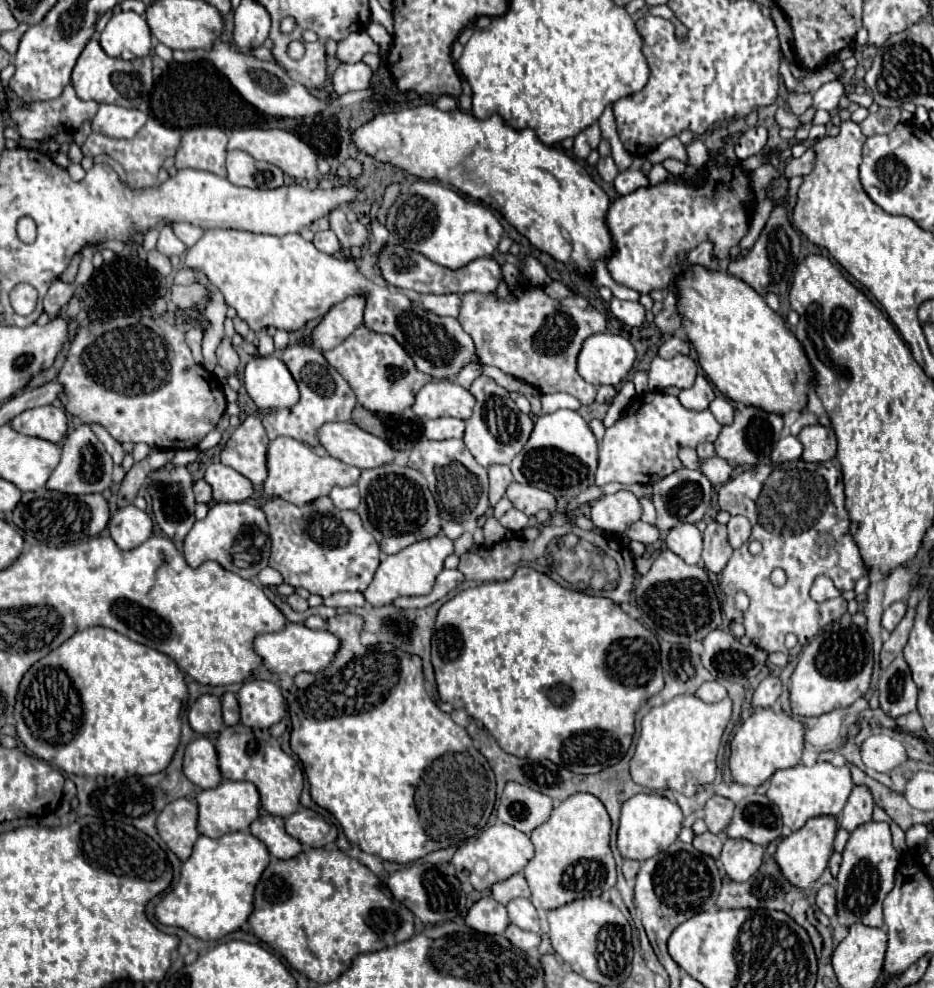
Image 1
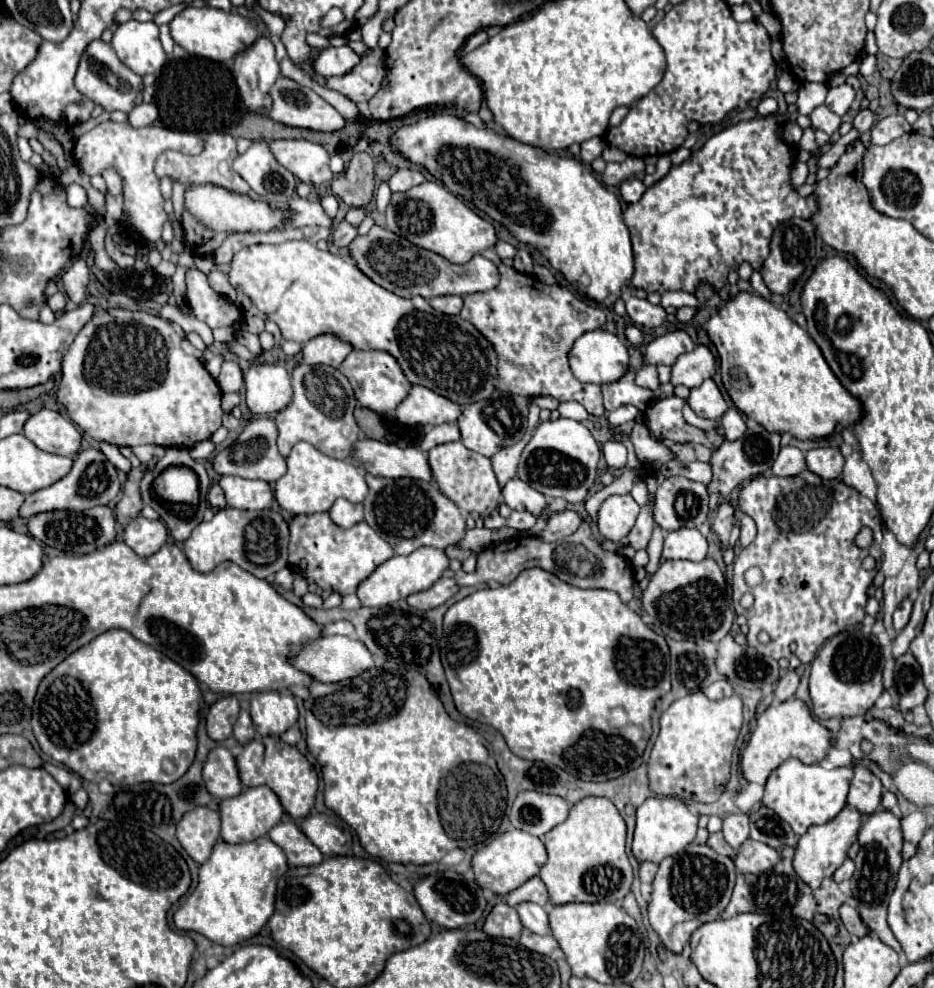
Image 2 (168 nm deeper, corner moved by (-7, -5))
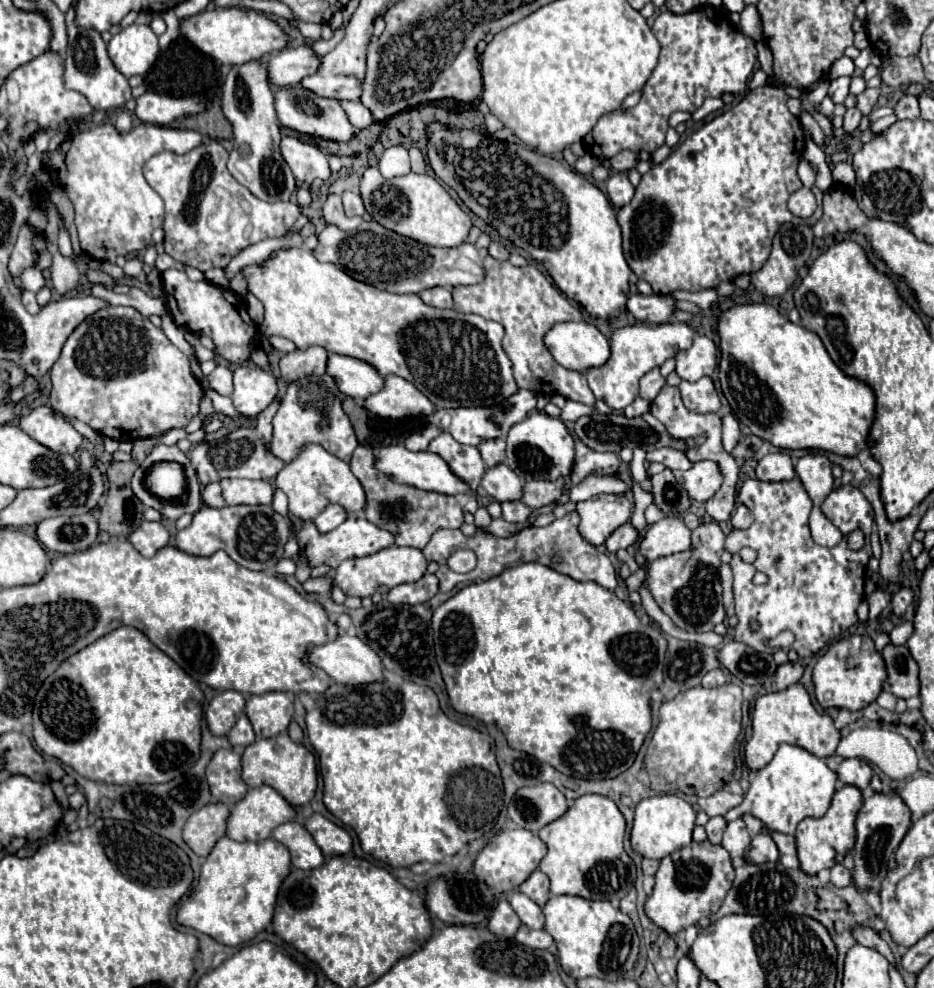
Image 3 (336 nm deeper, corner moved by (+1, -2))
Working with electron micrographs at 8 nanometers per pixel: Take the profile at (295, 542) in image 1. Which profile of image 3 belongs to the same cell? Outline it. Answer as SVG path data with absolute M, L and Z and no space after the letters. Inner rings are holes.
M350 516L344 524L340 524L338 528L334 528L334 530L330 530L326 534L320 534L318 528L314 526L314 522L306 520L306 522L302 522L302 528L296 530L294 538L298 540L298 546L300 546L302 554L304 554L304 558L308 560L310 568L316 568L316 566L322 566L322 564L326 564L330 568L338 568L338 564L348 560L348 558L354 558L354 556L364 558L364 556L370 556L370 554L394 544L390 532L374 526L372 522L368 522L362 516L360 518Z

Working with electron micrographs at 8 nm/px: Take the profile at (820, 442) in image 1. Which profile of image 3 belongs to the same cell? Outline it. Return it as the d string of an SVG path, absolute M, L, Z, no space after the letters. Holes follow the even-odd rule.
M804 454L796 464L796 474L800 476L808 496L814 504L822 504L824 496L832 492L832 464L822 454Z

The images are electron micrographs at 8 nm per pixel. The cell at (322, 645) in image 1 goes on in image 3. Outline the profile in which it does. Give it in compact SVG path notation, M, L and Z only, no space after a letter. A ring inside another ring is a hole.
M338 634L336 640L312 648L308 652L308 662L322 668L338 684L368 684L372 680L384 680L382 664L376 652L372 652L372 648L368 648L368 644L364 644L360 638L348 634Z

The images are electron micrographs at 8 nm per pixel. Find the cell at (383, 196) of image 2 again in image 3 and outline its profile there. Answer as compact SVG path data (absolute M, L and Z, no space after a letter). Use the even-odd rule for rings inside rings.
M392 146L388 148L382 158L380 158L380 164L378 164L378 170L384 178L392 178L392 174L395 177L404 176L411 172L410 159L408 150L404 150L402 146Z

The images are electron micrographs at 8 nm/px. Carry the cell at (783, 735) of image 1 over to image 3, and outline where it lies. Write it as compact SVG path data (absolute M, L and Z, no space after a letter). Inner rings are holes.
M792 684L784 692L772 692L756 700L752 714L752 738L746 742L744 758L750 770L760 770L772 760L780 744L796 744L818 758L826 758L836 752L838 742L840 732L834 728L832 718L814 710L802 684Z

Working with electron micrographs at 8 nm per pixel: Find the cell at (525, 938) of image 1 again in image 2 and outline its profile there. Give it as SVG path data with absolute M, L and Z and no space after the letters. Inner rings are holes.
M528 929L522 931L520 943L524 947L528 947L530 951L536 951L536 953L542 953L542 955L550 955L558 947L558 941L552 935L536 935Z

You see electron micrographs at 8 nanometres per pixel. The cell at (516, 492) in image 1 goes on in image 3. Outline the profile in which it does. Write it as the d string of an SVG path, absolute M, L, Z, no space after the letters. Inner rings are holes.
M498 464L496 468L490 468L484 474L482 488L490 498L498 502L516 502L524 494L522 480L506 464Z

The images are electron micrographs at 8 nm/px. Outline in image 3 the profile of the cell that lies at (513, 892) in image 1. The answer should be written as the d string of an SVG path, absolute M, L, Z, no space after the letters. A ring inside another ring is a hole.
M534 870L534 872L528 876L528 880L518 886L518 892L526 894L528 898L532 898L532 900L542 908L542 906L548 902L548 898L550 898L548 884L550 884L548 876L544 876L540 870Z

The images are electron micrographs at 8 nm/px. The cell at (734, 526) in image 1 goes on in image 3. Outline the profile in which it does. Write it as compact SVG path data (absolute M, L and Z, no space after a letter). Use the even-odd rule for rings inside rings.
M740 504L740 506L734 510L730 522L732 522L734 528L738 528L738 530L746 530L746 528L752 524L752 512L750 512L744 504Z

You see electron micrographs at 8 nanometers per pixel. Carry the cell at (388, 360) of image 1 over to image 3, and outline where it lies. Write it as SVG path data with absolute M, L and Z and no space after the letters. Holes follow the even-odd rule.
M330 354L326 372L336 380L340 392L360 402L384 388L384 378L380 372L372 364L358 358Z

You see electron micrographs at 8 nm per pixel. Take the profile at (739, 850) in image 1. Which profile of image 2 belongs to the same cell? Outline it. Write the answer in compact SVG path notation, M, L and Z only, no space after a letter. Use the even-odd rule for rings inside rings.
M748 839L736 857L736 869L742 873L762 873L766 869L772 869L780 861L780 853L766 843Z

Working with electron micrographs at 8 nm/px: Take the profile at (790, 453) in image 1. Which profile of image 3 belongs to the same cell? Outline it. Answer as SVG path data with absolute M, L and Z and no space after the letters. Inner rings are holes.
M774 452L774 454L766 454L758 462L756 476L758 480L766 480L766 482L780 482L780 480L792 480L796 472L786 452Z

